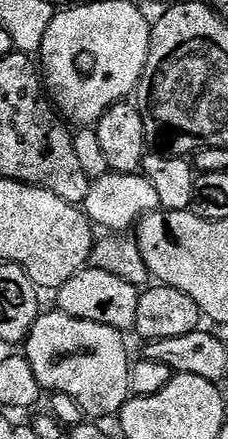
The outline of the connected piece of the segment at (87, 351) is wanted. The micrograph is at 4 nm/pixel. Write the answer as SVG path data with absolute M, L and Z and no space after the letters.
M60 310L52 311L46 311L38 316L35 326L23 341L23 355L31 362L31 370L35 370L35 378L46 393L69 395L86 417L116 417L123 405L131 399L131 359L129 360L129 352L125 349L126 337L111 326L71 318Z

